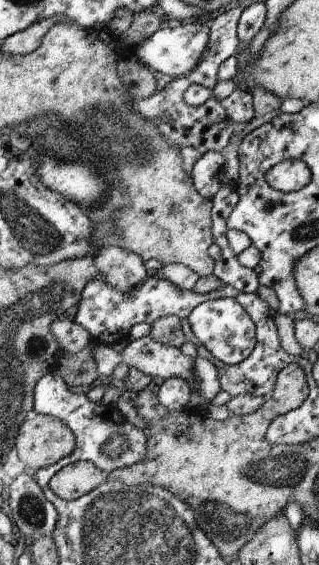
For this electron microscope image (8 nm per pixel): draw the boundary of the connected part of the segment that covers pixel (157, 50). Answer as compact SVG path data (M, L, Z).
M188 22L188 24L176 26L176 28L159 29L147 40L128 48L123 48L123 39L121 37L117 38L120 47L116 48L116 52L122 52L124 49L127 53L135 55L141 63L153 72L162 72L162 74L168 74L168 76L176 79L177 77L188 75L193 72L193 69L196 69L198 62L204 55L209 37L209 24Z

